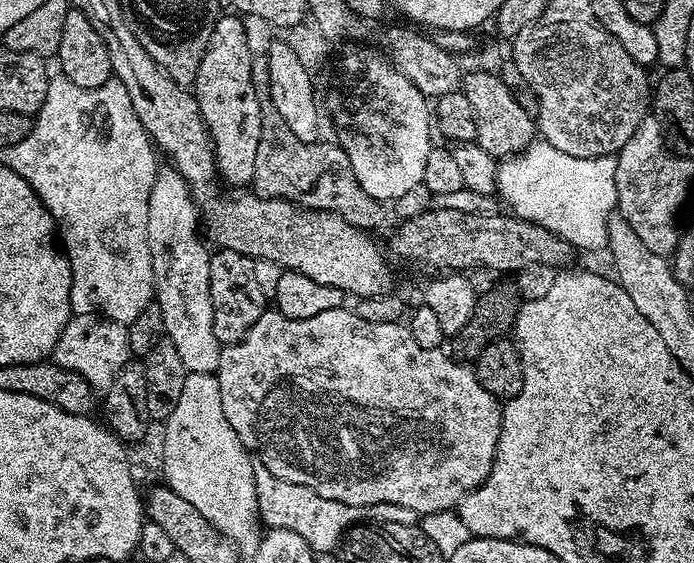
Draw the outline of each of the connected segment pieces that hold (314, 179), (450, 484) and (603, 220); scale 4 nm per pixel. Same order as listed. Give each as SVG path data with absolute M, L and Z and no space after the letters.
M257 87L256 93L262 114L262 138L258 138L258 158L254 158L251 191L271 200L288 200L303 209L333 212L346 222L365 230L372 230L375 224L382 223L384 212L386 216L385 205L370 198L370 194L358 186L350 158L339 143L324 144L296 137L294 130L286 126L286 118L282 118L282 114L278 114L274 107L268 87Z
M341 306L334 310L322 310L322 314L314 314L314 318L286 318L281 312L275 310L265 310L258 318L258 322L254 322L254 326L250 327L248 333L245 334L236 344L230 344L220 349L220 361L214 373L220 393L222 394L222 411L226 414L226 422L230 422L230 426L234 426L234 434L238 434L238 438L252 453L253 457L262 466L266 466L266 470L270 470L270 474L274 474L278 478L282 478L286 482L294 482L298 486L310 486L310 490L314 490L314 494L318 494L322 498L330 498L334 502L346 502L350 506L366 506L367 504L397 504L398 506L406 506L410 510L414 510L420 516L429 516L435 512L447 512L455 509L460 503L460 499L464 497L466 492L472 492L475 488L479 488L480 483L491 474L492 463L496 457L496 447L500 438L500 417L502 415L501 401L490 395L478 382L475 371L467 363L461 362L453 358L447 351L440 348L423 348L418 346L418 342L414 342L414 338L410 334L410 330L403 323L395 324L379 324L378 322L366 322L360 318L355 310L349 310L347 307Z
M533 142L517 156L501 159L496 165L496 192L508 203L507 211L514 216L534 222L555 236L562 237L573 249L585 248L588 252L607 249L608 219L617 211L616 169L600 160L574 158L574 154L562 154L554 146Z

